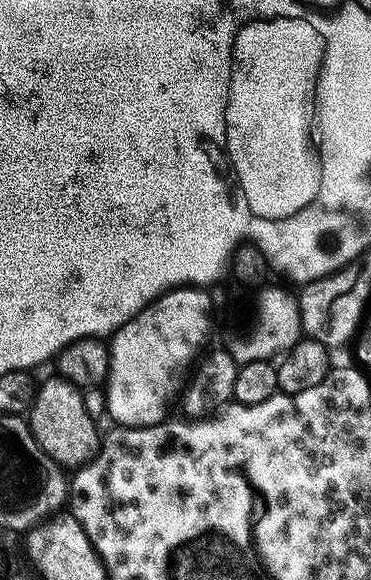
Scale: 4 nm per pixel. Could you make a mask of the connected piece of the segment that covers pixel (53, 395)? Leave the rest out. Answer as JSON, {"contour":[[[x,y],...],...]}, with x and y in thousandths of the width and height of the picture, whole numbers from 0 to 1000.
{"contour":[[[143,652],[94,672],[92,697],[75,710],[81,745],[97,753],[108,774],[119,774],[129,788],[148,791],[159,805],[208,809],[261,784],[270,769],[270,736],[229,705],[224,676],[181,653]]]}

